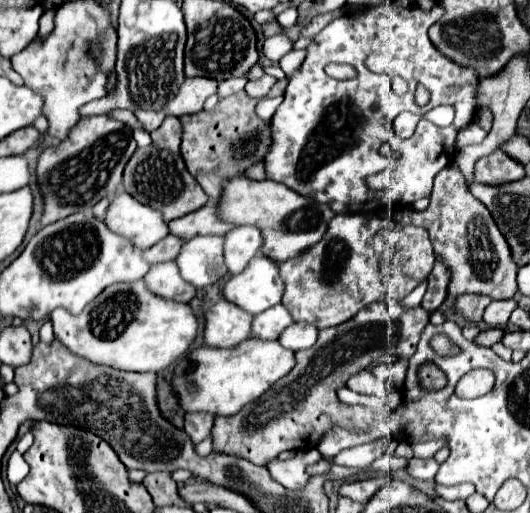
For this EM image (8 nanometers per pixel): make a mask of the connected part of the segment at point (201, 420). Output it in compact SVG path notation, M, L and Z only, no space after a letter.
M185 414L185 432L191 436L193 444L199 444L209 436L211 424L213 424L211 414Z

